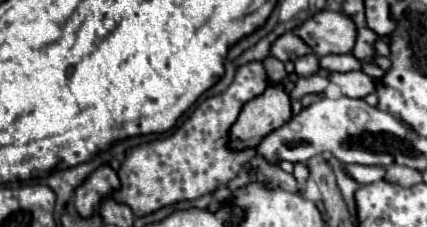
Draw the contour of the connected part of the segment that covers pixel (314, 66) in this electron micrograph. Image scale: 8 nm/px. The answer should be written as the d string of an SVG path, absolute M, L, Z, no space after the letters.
M305 54L295 60L295 72L299 76L311 76L319 70L319 58L315 54Z

